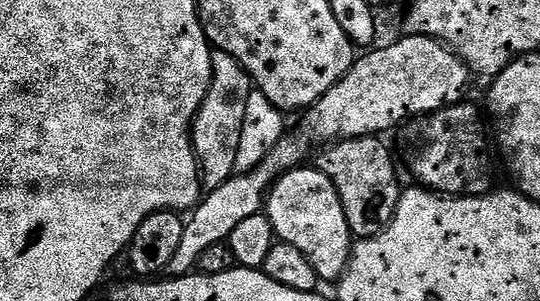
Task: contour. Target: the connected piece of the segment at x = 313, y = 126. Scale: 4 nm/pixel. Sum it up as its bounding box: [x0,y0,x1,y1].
[166,34,473,276]

